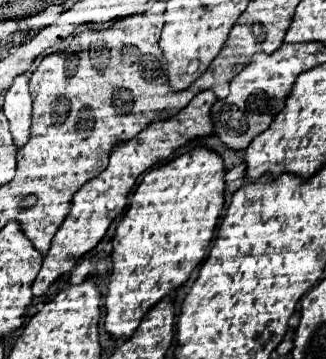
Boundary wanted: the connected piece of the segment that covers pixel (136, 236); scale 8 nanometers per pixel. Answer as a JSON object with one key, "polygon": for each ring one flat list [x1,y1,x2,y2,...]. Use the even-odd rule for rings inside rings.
{"polygon":[[194,147,192,153,184,153,160,167,150,169,142,183,136,187,130,205,120,219,114,235,112,251,112,275,106,293,106,319,104,329,114,339,128,339,140,325,142,317,174,289,184,285,196,265,200,265,214,239,218,217,224,209,224,161,218,153,206,147]]}

